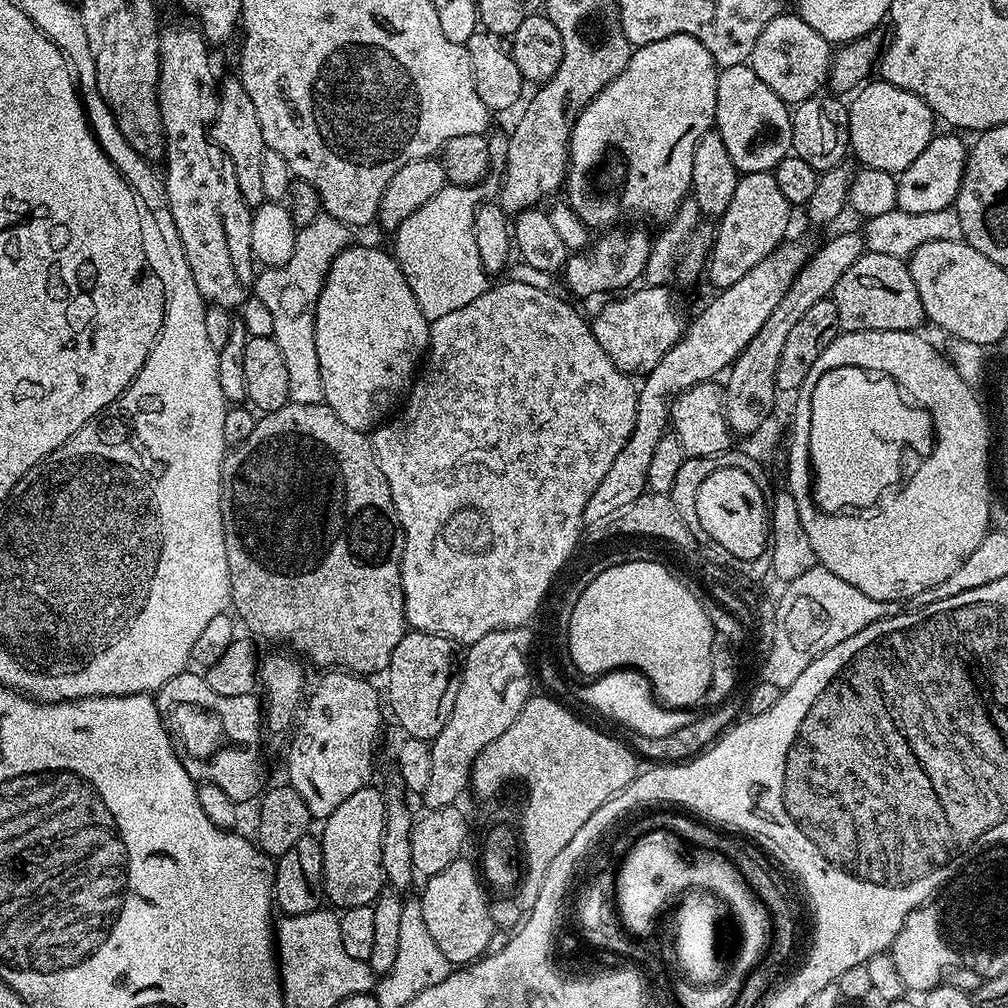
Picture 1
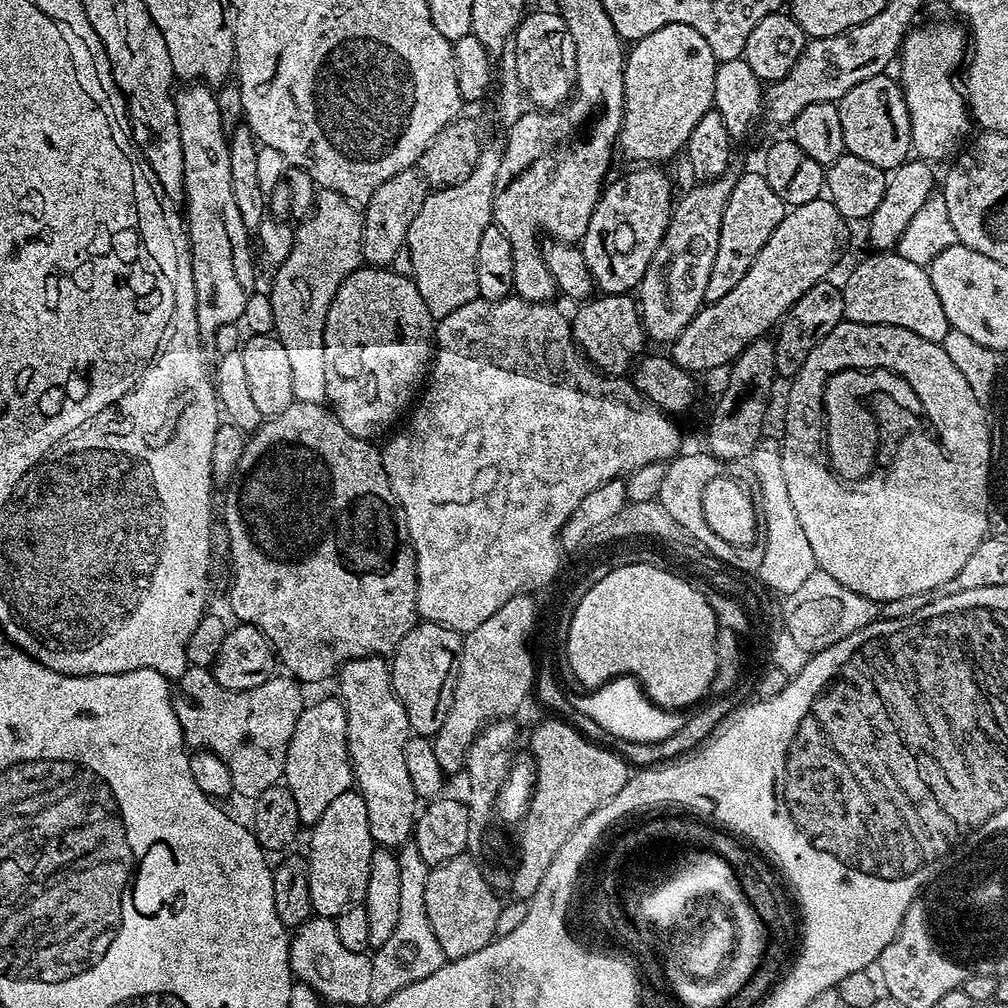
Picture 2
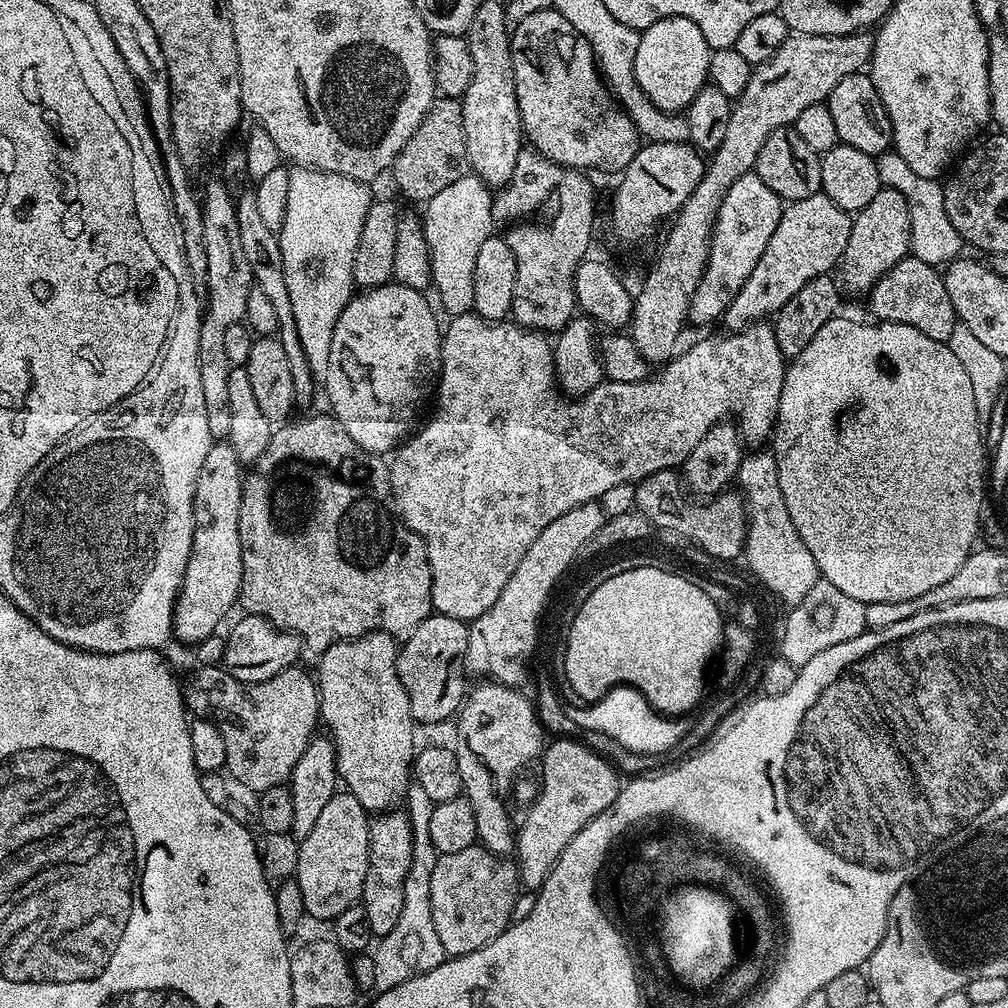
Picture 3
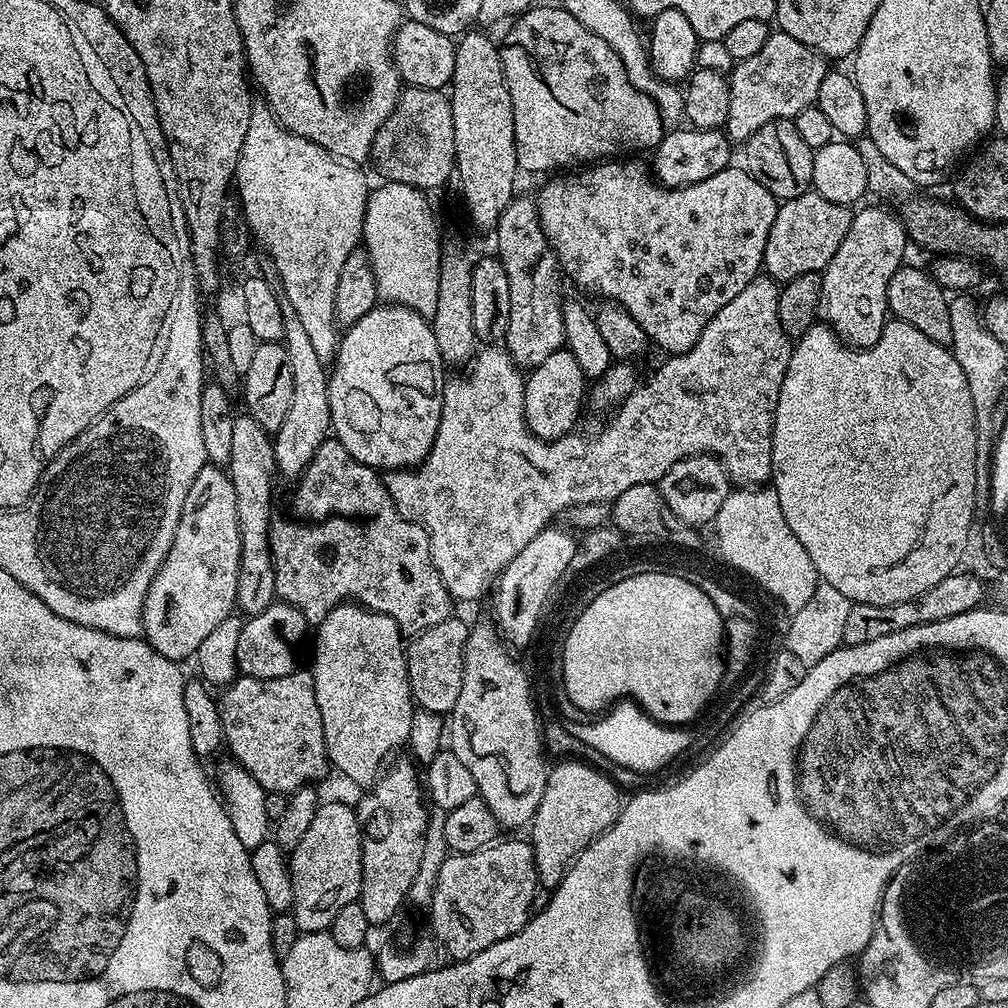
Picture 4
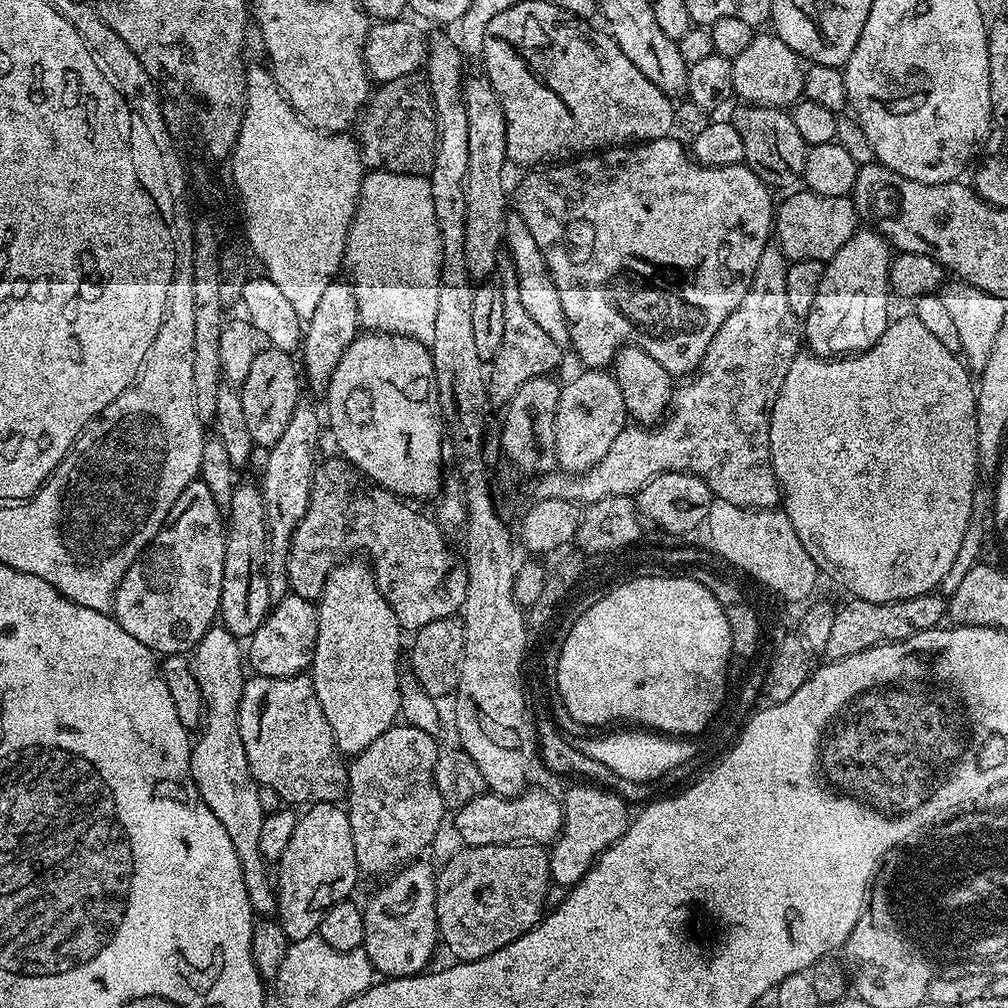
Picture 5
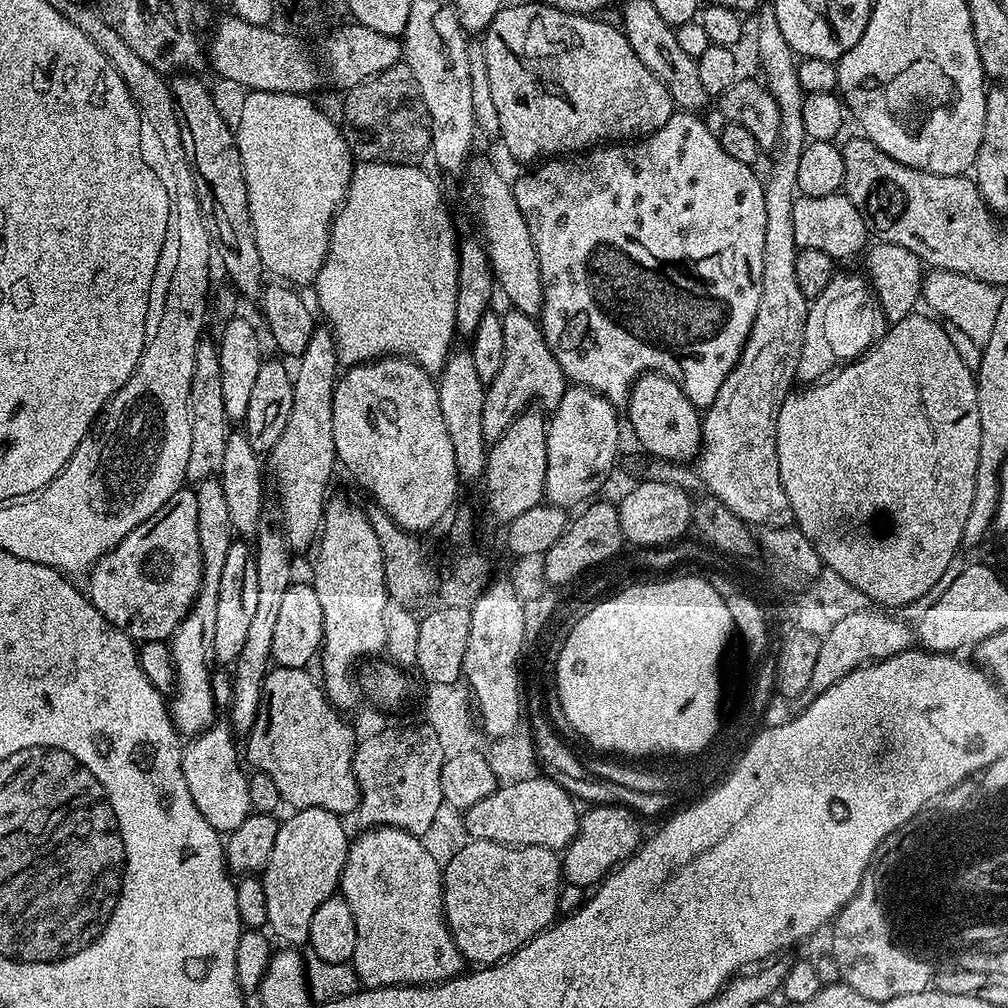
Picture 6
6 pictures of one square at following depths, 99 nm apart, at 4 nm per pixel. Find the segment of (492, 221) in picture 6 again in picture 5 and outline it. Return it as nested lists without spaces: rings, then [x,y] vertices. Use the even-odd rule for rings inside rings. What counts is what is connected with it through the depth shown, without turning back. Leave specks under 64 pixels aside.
[[[518,214],[509,215],[504,227],[504,242],[506,252],[512,255],[511,271],[516,275],[518,292],[522,297],[522,306],[554,338],[554,342],[561,346],[569,343],[568,319],[562,310],[562,298],[558,298],[558,286],[554,286],[554,278],[546,266],[546,258],[542,258],[542,250],[538,250],[538,242],[534,242],[534,234],[530,234],[530,226]]]

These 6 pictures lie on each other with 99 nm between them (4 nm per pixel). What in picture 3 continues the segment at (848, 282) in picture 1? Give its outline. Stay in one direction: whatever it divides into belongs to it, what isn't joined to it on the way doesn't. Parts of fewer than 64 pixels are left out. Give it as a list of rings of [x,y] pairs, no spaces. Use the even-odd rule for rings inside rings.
[[[911,254],[898,261],[881,280],[876,281],[872,291],[867,293],[866,300],[877,321],[914,326],[914,330],[922,330],[926,338],[947,342],[958,322],[950,294],[946,294],[943,275]]]

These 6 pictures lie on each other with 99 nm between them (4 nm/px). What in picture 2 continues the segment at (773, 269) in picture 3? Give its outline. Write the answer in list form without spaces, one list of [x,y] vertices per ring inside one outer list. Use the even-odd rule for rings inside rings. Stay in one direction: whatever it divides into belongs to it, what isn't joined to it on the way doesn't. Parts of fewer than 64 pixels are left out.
[[[827,198],[806,202],[797,208],[789,207],[784,213],[782,222],[774,226],[774,234],[770,234],[766,246],[758,250],[750,270],[746,270],[746,275],[742,277],[742,282],[738,282],[738,286],[734,286],[730,294],[718,298],[718,302],[705,303],[699,314],[690,322],[690,326],[686,326],[686,330],[682,330],[679,338],[671,342],[670,359],[679,368],[693,374],[708,372],[711,368],[723,369],[731,365],[732,361],[742,354],[742,350],[750,346],[750,342],[771,333],[784,319],[790,306],[794,306],[794,302],[798,302],[798,298],[802,298],[802,294],[806,294],[810,286],[814,286],[829,275],[828,271],[839,262],[840,255],[848,244],[848,228],[850,228],[849,221],[845,220],[842,214],[838,214],[838,210]]]

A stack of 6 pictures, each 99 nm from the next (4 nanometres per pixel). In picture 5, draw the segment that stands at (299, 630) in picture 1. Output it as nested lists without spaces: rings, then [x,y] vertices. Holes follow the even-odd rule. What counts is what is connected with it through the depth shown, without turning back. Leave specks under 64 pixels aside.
[[[321,459],[316,471],[312,473],[308,509],[302,522],[296,527],[288,551],[288,586],[291,595],[301,596],[313,602],[319,601],[329,572],[337,564],[343,564],[353,554],[359,553],[356,551],[361,548],[365,552],[363,555],[370,561],[372,573],[376,575],[376,585],[378,590],[382,590],[382,598],[390,602],[390,610],[394,610],[405,633],[415,634],[422,626],[438,618],[457,615],[466,602],[468,570],[463,563],[456,564],[452,548],[444,537],[445,529],[431,515],[428,517],[415,512],[412,509],[415,507],[395,492],[362,478],[357,468],[347,460],[335,459]]]

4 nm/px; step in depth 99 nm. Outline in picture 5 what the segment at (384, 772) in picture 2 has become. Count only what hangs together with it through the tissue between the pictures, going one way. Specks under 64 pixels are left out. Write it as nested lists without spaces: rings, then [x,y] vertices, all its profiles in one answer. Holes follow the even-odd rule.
[[[349,558],[343,564],[337,564],[326,578],[318,601],[318,638],[314,646],[314,658],[310,669],[314,694],[318,694],[322,714],[326,714],[326,722],[330,722],[330,730],[334,734],[338,750],[348,758],[355,758],[362,750],[366,750],[366,746],[370,746],[370,742],[374,742],[374,738],[378,738],[378,734],[386,734],[386,730],[397,723],[400,716],[400,673],[402,671],[402,665],[400,665],[402,629],[398,618],[394,614],[394,610],[390,610],[390,602],[386,602],[386,598],[382,598],[382,590],[378,590],[376,575],[372,573],[371,567],[363,559],[360,559],[361,561],[356,559],[360,558]]]

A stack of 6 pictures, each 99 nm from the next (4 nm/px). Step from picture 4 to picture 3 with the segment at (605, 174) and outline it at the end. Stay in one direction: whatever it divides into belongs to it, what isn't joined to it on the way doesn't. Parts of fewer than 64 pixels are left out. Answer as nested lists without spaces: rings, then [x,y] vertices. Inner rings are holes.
[[[755,171],[747,172],[730,190],[726,190],[726,198],[722,198],[722,206],[716,215],[716,225],[712,227],[712,241],[710,242],[710,254],[708,265],[694,290],[694,298],[688,307],[687,323],[708,324],[711,320],[719,321],[724,312],[730,306],[730,302],[742,290],[746,278],[750,278],[750,270],[758,266],[758,258],[762,258],[762,250],[766,250],[766,242],[770,242],[770,234],[774,234],[774,226],[778,226],[778,218],[784,213],[784,204],[780,196],[762,182],[762,178],[756,176]]]

